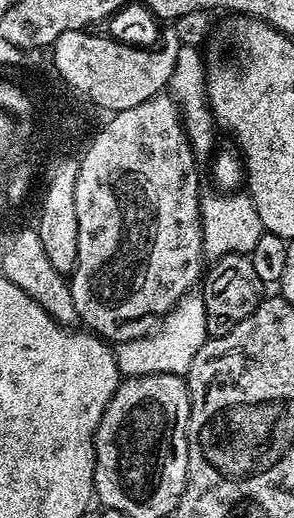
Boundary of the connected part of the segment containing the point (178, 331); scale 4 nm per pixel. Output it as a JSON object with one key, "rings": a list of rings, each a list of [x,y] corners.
{"rings":[[[188,295],[175,302],[175,308],[162,318],[163,326],[155,334],[144,335],[136,340],[120,344],[114,350],[115,363],[124,374],[142,371],[147,375],[169,373],[172,375],[186,374],[191,365],[193,355],[208,340],[207,312],[203,306],[203,298],[199,295]]]}

